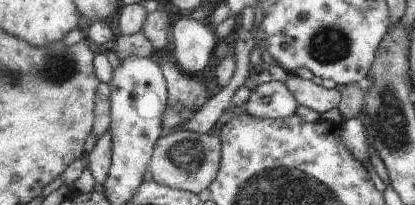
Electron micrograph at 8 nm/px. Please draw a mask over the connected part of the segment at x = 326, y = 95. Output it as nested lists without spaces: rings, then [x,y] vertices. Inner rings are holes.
[[[288,75],[288,78],[283,83],[285,88],[297,106],[303,106],[317,114],[323,114],[331,108],[336,108],[340,100],[339,87],[326,90],[321,85],[315,85],[306,79],[298,78],[296,75]]]

